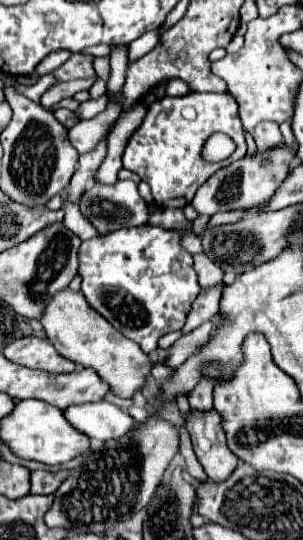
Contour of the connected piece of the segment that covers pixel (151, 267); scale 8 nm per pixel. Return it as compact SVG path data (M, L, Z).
M155 225L119 229L83 241L77 273L87 303L145 353L157 349L159 337L183 327L191 303L199 295L193 257L181 245L181 233Z

